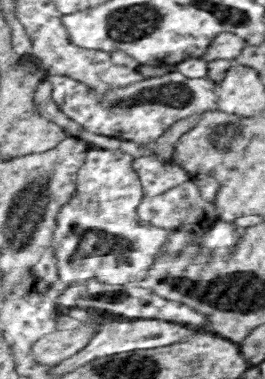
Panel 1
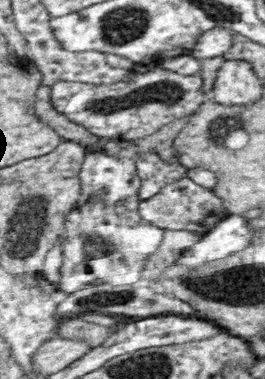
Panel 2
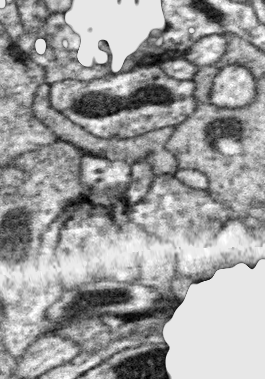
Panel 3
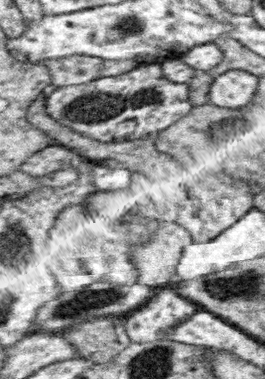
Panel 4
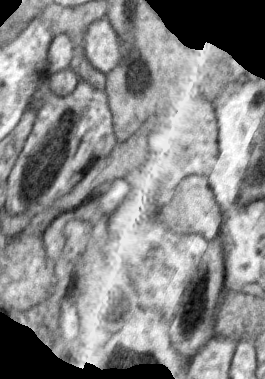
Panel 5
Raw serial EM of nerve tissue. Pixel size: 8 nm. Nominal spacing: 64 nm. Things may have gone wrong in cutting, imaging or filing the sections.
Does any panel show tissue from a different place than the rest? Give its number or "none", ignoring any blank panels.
none

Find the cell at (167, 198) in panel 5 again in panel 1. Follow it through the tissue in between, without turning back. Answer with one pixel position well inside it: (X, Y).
(184, 209)

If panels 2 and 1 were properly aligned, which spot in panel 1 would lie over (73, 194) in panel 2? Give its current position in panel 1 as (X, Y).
(73, 191)

